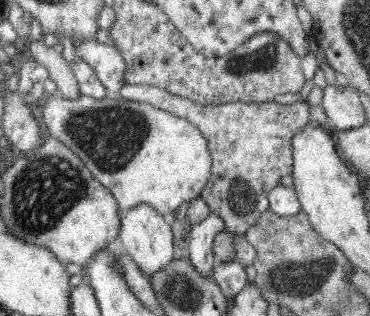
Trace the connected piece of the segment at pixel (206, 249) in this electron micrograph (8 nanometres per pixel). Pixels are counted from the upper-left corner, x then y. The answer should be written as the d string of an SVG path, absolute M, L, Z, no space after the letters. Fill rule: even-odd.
M213 213L201 223L191 224L188 242L189 258L205 277L214 277L212 269L218 262L214 257L213 248L225 231L223 219Z

